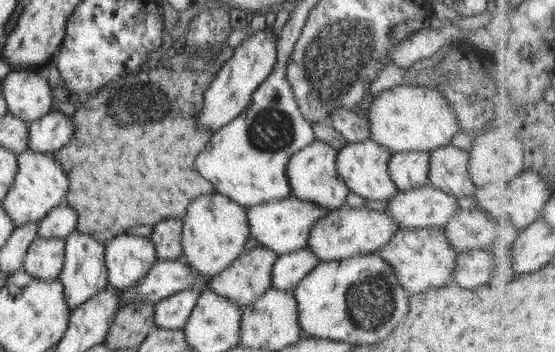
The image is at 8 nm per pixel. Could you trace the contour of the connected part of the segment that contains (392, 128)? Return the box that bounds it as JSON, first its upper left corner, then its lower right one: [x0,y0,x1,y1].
[367,84,459,152]

